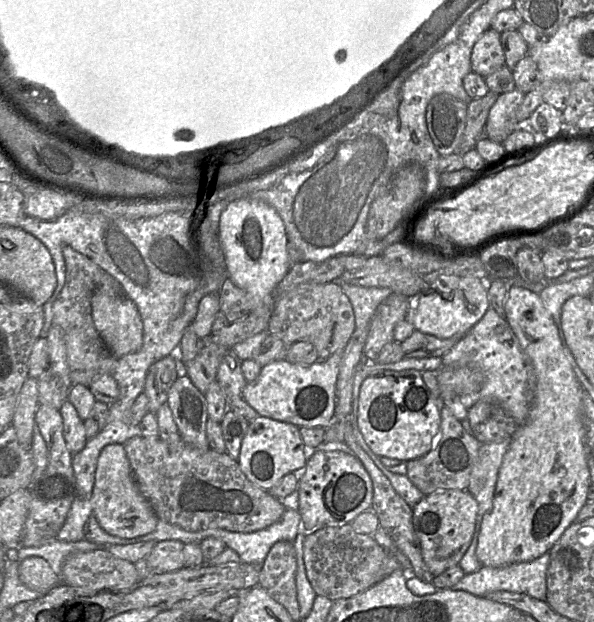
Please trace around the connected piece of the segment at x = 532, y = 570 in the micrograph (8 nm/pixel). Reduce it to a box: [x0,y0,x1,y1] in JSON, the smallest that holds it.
[452,551,550,599]

